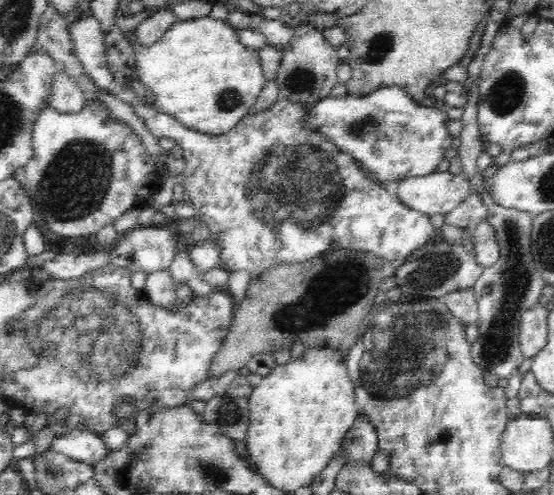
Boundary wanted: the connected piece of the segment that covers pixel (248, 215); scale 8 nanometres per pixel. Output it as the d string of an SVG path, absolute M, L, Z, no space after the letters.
M93 16L89 18L81 18L80 20L75 20L69 18L65 21L64 29L68 38L68 51L69 54L74 58L74 61L79 65L80 72L87 76L98 89L104 89L110 94L114 94L127 106L131 106L135 111L135 114L143 120L143 124L147 126L150 132L157 136L165 136L171 140L174 140L176 144L181 146L183 149L183 156L187 160L187 166L184 169L184 174L187 176L187 179L184 181L183 185L189 193L190 202L193 205L197 214L201 214L206 217L208 221L208 228L210 234L212 235L213 245L217 249L218 256L222 262L223 268L233 272L240 269L245 269L251 272L252 276L259 274L259 270L267 268L267 266L273 266L277 262L287 262L287 260L305 260L309 256L314 254L319 254L319 251L322 251L326 246L331 242L331 246L353 246L354 248L365 249L379 256L380 258L385 258L389 261L401 260L407 261L407 258L415 252L415 250L421 250L421 248L427 248L431 244L437 242L437 236L439 236L440 228L433 226L430 222L428 215L425 215L419 210L405 206L396 198L393 194L384 190L378 183L365 177L358 169L357 166L353 163L351 155L347 152L341 150L336 144L321 138L318 134L314 132L309 132L308 130L303 130L298 128L294 124L294 120L301 114L305 112L305 108L301 108L298 104L289 102L283 95L277 99L277 102L267 110L267 112L261 112L261 114L255 114L255 116L243 115L231 128L224 130L219 134L211 134L206 132L199 132L197 129L192 129L191 127L185 126L178 118L172 117L169 113L163 111L156 102L149 102L147 98L139 96L135 90L125 84L125 82L115 82L115 75L113 71L107 66L107 48L103 43L104 35L101 32L100 23Z

